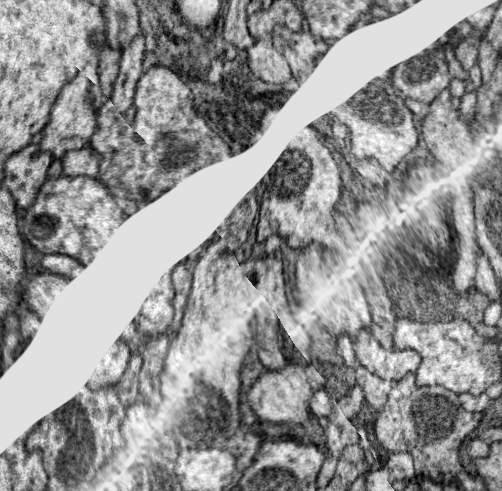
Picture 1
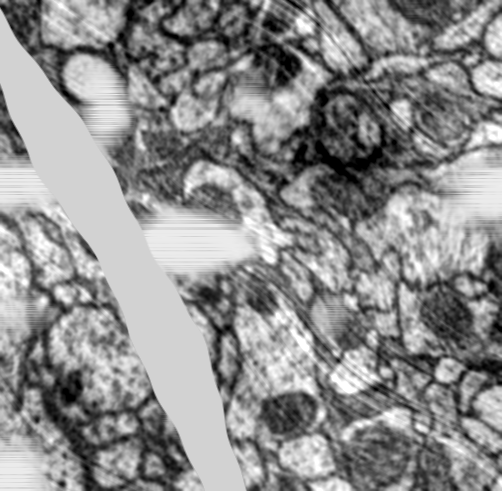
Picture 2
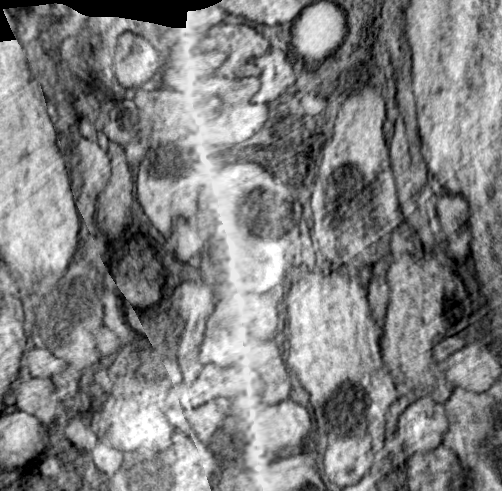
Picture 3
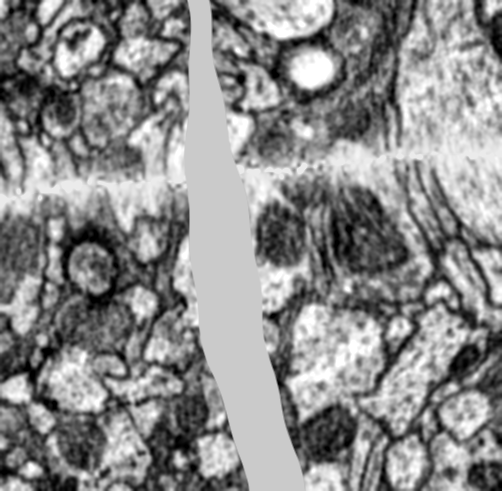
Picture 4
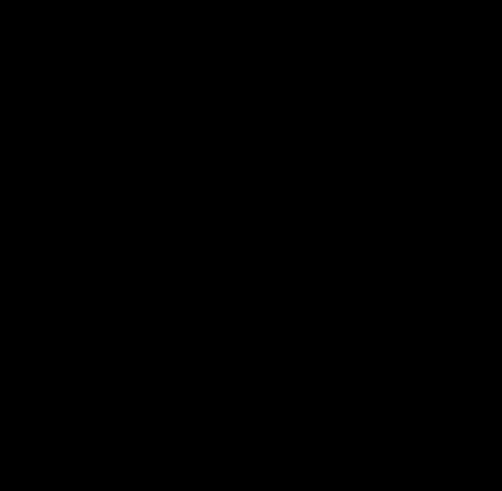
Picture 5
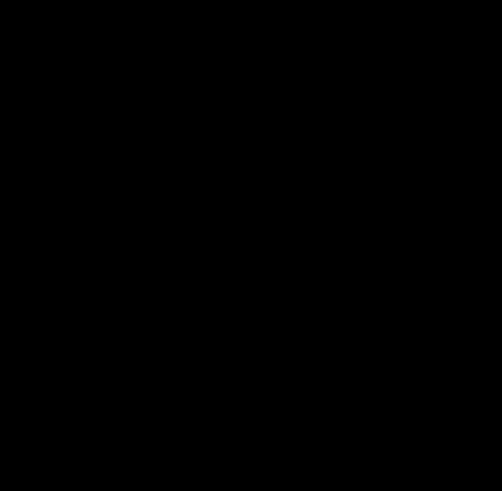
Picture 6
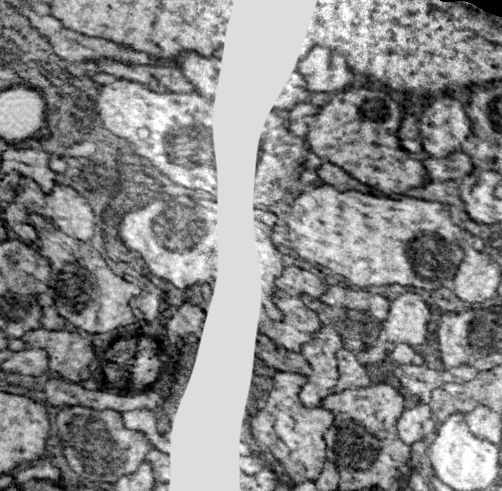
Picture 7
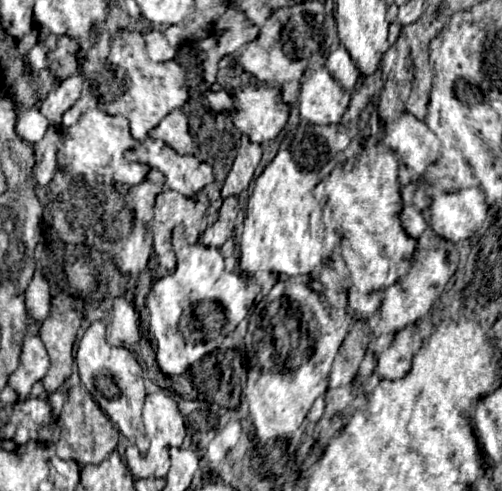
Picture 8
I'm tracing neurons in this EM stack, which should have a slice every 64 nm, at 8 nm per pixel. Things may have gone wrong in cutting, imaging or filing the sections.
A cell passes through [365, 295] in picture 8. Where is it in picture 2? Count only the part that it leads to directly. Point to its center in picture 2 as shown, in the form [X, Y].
[67, 295]

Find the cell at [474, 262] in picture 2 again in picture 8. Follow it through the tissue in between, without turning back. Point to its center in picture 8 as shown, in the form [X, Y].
[94, 146]

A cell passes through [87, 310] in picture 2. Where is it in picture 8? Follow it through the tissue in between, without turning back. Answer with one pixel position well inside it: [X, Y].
[360, 198]

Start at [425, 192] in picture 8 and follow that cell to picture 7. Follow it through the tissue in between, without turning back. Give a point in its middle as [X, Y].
[457, 165]

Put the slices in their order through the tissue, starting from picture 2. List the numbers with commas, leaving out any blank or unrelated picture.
2, 1, 7, 3, 4, 8

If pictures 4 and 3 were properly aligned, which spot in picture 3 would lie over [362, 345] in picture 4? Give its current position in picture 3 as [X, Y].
[353, 309]

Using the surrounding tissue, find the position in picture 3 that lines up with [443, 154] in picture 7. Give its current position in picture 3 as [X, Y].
[441, 378]

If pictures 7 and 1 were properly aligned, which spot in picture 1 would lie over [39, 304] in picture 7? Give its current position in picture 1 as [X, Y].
[407, 86]

